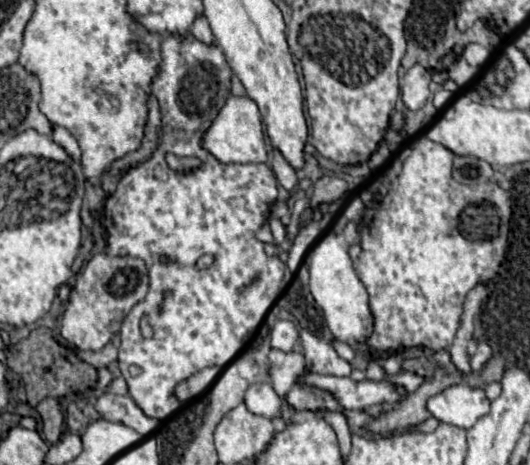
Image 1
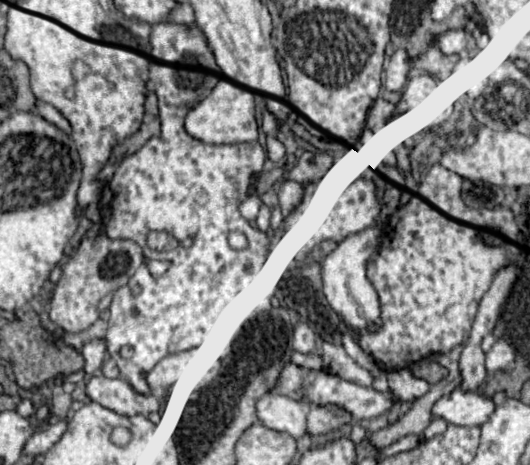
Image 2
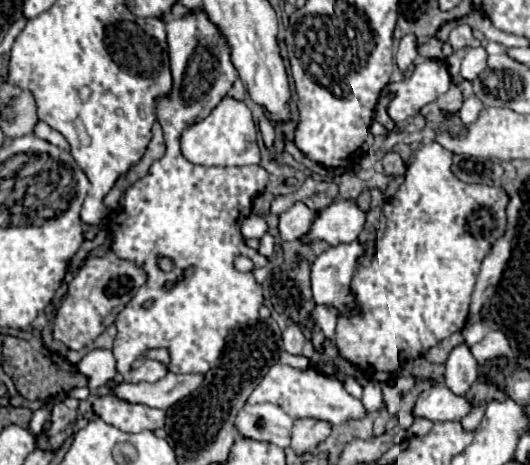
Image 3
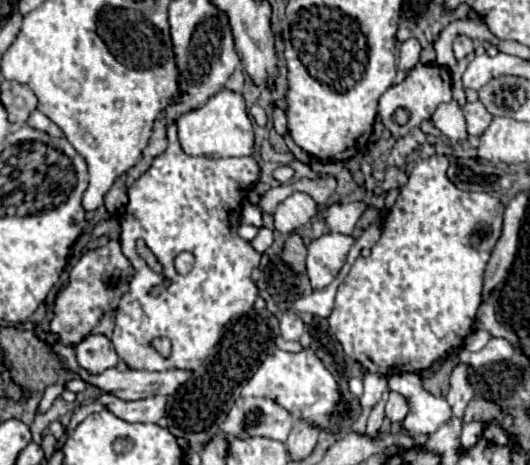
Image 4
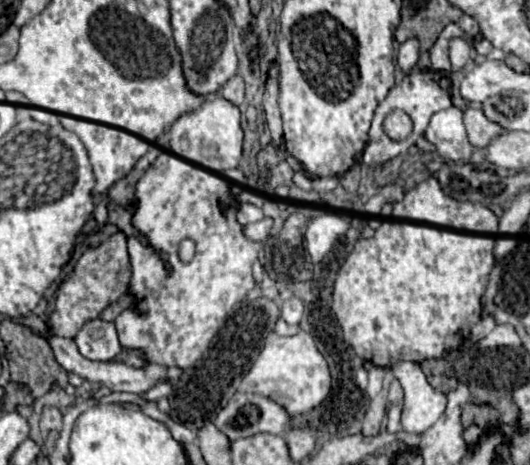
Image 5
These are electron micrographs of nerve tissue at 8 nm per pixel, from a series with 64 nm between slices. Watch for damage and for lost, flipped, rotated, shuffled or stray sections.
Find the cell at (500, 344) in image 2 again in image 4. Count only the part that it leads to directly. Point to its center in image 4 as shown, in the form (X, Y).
(499, 349)

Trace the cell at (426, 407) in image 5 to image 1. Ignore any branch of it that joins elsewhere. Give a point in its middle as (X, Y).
(460, 406)

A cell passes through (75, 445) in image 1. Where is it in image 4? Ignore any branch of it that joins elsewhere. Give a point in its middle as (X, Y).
(32, 455)

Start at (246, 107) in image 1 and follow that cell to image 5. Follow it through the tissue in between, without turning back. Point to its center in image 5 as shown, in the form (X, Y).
(212, 138)

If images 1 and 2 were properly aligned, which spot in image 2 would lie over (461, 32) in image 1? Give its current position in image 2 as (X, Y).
(439, 20)

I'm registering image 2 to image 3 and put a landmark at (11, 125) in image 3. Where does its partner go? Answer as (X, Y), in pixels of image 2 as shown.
(6, 101)

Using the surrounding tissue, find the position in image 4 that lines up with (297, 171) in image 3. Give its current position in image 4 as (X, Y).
(296, 162)

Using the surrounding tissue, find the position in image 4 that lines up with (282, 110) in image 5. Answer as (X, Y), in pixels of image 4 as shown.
(284, 103)

